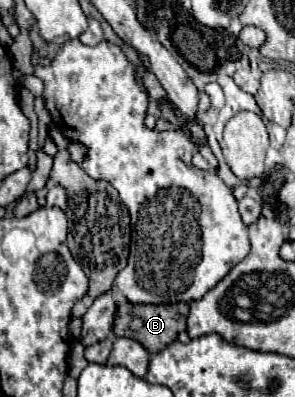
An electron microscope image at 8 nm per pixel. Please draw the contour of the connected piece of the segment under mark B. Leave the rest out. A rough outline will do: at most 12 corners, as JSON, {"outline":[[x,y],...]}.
{"outline":[[120,301],[112,331],[150,353],[186,329],[188,305]]}

